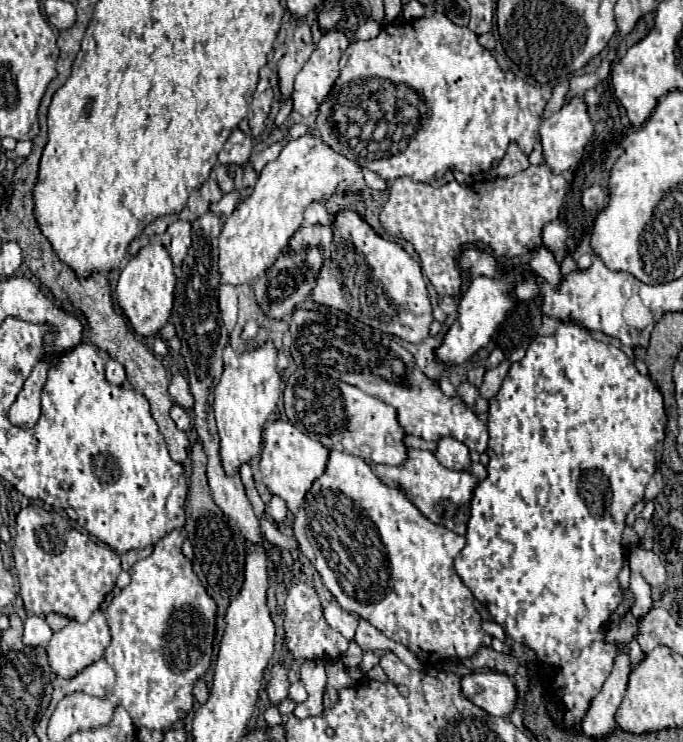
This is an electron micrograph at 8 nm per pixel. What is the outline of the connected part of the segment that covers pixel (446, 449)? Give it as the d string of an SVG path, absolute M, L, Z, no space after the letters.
M441 438L437 444L435 458L449 470L457 470L457 472L461 472L461 470L469 472L471 470L469 448L455 438Z

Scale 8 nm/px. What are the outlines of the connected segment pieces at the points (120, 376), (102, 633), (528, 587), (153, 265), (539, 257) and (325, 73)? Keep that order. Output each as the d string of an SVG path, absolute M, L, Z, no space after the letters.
M107 360L107 366L105 366L105 376L111 384L123 384L125 382L125 368L117 362L117 360Z
M97 610L87 622L69 622L63 630L55 632L51 642L47 644L47 660L49 666L53 668L53 672L61 678L73 678L77 672L81 672L83 668L87 668L89 664L97 662L99 658L103 658L105 648L111 642L111 634L109 634L109 624L107 618L101 610Z
M561 322L551 336L537 336L529 344L525 358L521 362L511 364L501 390L489 400L487 478L479 482L473 492L471 518L469 518L467 536L465 536L467 544L455 558L455 570L459 578L463 580L463 584L473 592L473 596L477 600L485 600L485 606L489 608L495 622L505 630L505 634L509 634L513 640L535 650L538 666L559 668L547 682L547 686L549 691L551 688L559 688L559 696L567 708L565 722L569 726L579 724L581 718L585 716L591 698L601 690L603 682L607 680L611 666L613 666L613 658L619 654L619 650L629 652L631 666L635 666L643 658L643 652L635 640L625 646L605 644L601 626L607 622L609 614L617 608L623 596L623 590L619 588L619 582L617 582L617 574L627 558L627 550L621 546L625 516L643 498L643 490L657 470L655 446L665 438L665 424L667 424L667 416L663 410L663 396L659 388L655 386L655 382L649 376L639 374L633 360L627 358L619 348L593 340L589 330L579 326L577 322Z
M151 242L143 246L139 254L135 254L121 270L115 296L125 316L131 320L131 326L135 328L135 332L139 336L151 336L159 332L159 328L171 316L173 290L175 290L175 266L171 262L171 256L167 254L167 248L161 242L157 244Z
M545 246L539 248L539 250L533 254L533 260L529 262L529 266L531 266L533 274L545 278L545 280L555 288L555 290L559 288L563 276L561 276L561 272L559 272L559 266L557 266L553 254L551 254Z
M329 30L329 32L323 34L323 38L315 46L311 58L305 62L301 72L295 76L295 90L293 90L295 112L299 112L305 118L311 116L311 114L317 114L317 110L323 104L323 100L327 98L331 86L339 78L339 58L341 58L341 54L345 52L347 46L349 46L349 40L347 40L347 36L343 32Z

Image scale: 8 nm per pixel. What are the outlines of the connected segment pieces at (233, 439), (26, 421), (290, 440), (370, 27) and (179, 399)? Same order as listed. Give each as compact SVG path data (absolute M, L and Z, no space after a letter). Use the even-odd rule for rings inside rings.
M273 340L239 354L239 368L225 368L215 386L215 420L221 436L221 460L227 474L237 474L243 462L261 452L261 432L281 398L281 376L277 372L277 348Z
M41 360L33 368L31 378L25 382L25 388L21 390L17 400L12 404L9 419L15 426L29 428L37 422L41 412L41 390L43 390L49 366L53 366L49 360Z
M275 420L265 428L261 466L259 466L261 474L263 474L263 482L271 490L271 494L277 494L285 500L287 508L293 514L297 514L311 484L327 468L327 458L329 458L329 450L323 444L319 444L317 440L299 432L291 422Z
M374 20L366 21L354 31L357 40L369 40L378 36L382 26Z
M175 372L171 376L171 382L169 382L169 396L175 404L183 406L183 408L193 408L195 404L195 398L189 390L189 384L187 384L187 378L181 374L181 372Z

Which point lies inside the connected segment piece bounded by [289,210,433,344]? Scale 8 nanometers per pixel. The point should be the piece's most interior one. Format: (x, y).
(374, 280)

